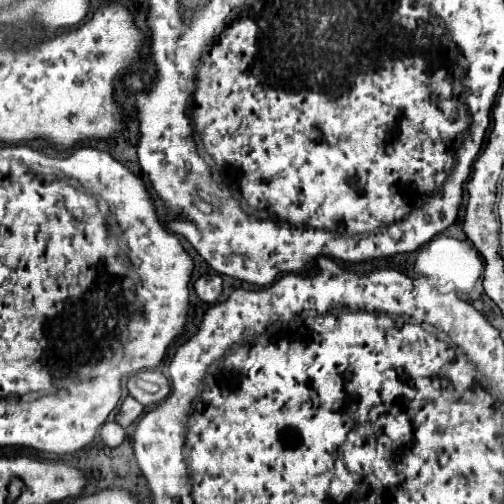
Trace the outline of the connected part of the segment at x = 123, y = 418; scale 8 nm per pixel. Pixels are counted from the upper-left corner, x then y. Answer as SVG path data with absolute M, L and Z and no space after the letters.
M128 396L128 398L122 402L122 406L120 406L118 414L116 414L116 422L118 422L122 428L128 428L142 412L144 412L144 406L142 406L140 402L136 402L134 398Z

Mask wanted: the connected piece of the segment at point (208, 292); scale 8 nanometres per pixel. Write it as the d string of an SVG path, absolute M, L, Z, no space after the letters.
M216 274L216 284L214 284L214 276L202 276L196 280L194 290L202 302L212 304L222 294L222 278Z

